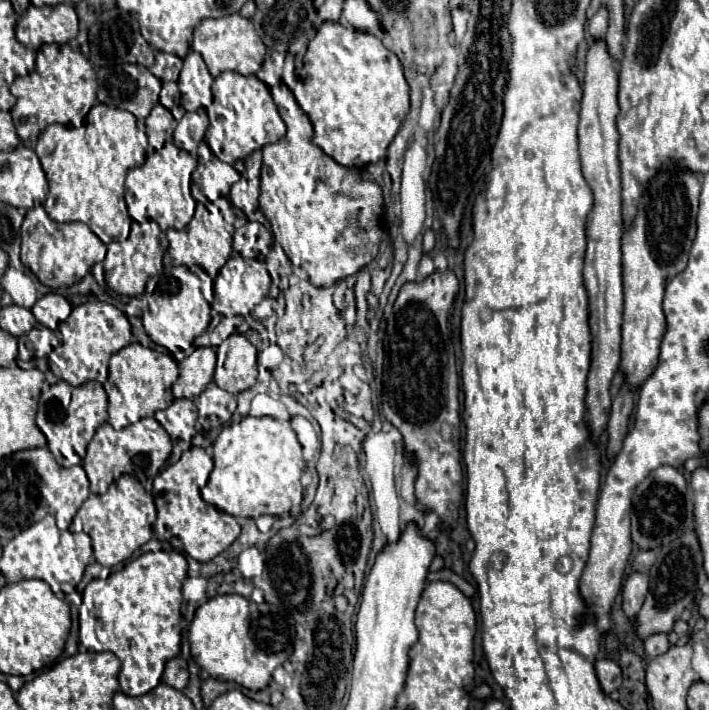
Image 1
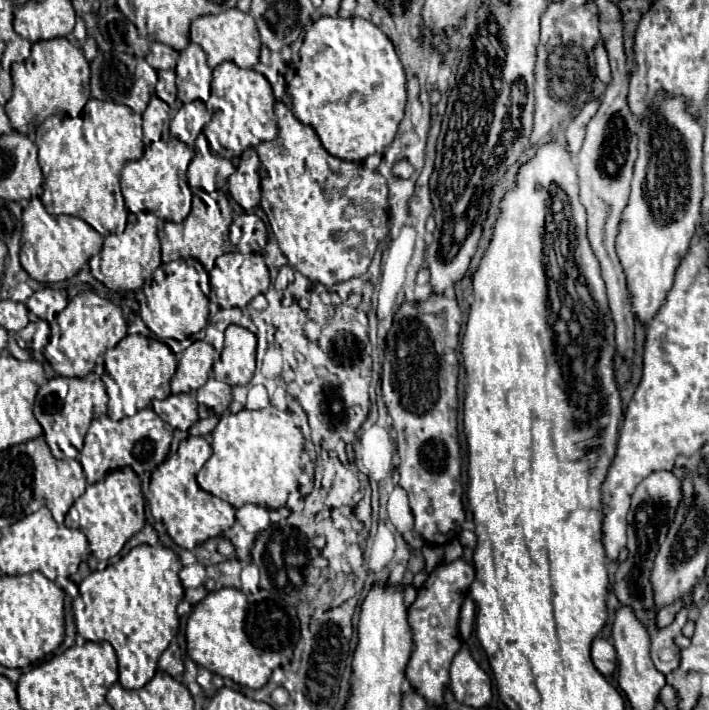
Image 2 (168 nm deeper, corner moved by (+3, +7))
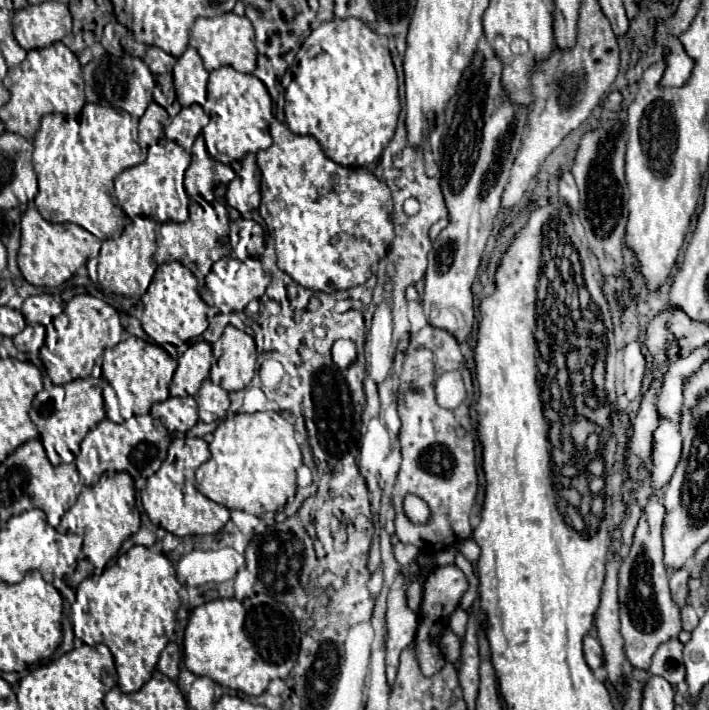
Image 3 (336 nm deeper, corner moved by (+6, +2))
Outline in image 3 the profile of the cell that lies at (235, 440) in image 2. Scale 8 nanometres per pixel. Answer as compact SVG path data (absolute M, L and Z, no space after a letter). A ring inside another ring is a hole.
M279 412L235 414L223 420L213 432L209 444L211 458L196 472L197 490L209 500L229 508L245 510L255 516L277 512L297 492L297 468L301 450L295 442L295 430Z

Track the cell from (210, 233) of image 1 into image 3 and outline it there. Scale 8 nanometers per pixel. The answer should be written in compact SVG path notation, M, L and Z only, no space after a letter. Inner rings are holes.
M198 195L191 197L187 222L162 224L158 234L160 237L157 238L155 261L158 265L172 261L181 262L192 271L199 283L203 285L206 275L211 271L213 262L231 254L229 222L230 218L224 204L222 205L222 218L219 218L211 203Z

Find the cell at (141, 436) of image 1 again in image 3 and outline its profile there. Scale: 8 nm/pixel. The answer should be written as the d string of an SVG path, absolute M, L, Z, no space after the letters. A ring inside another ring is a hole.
M149 414L133 416L121 424L115 424L105 418L81 442L81 452L75 458L75 466L83 478L83 484L87 486L97 484L101 474L107 470L129 472L135 478L135 482L143 482L151 474L155 474L163 464L163 460L167 458L169 442L171 442L171 436L165 430L165 426Z

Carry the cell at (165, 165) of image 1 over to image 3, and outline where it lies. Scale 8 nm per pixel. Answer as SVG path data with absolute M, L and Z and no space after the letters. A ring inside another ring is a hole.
M162 138L149 148L147 160L123 170L114 182L114 194L121 210L129 216L147 216L155 222L185 222L189 219L190 198L184 187L184 176L191 162L190 154L181 146Z

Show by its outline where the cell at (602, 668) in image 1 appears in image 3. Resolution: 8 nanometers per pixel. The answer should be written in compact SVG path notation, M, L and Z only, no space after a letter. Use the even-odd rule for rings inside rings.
M585 636L585 638L583 638L583 652L585 652L587 666L589 666L591 670L603 668L605 658L603 658L603 648L601 648L601 644L599 644L597 638L593 638L593 636Z

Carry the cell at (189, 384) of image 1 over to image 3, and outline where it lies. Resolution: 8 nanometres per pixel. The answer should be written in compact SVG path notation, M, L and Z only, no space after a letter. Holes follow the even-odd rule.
M195 342L179 358L179 366L173 374L169 394L171 396L195 396L201 382L209 376L213 364L213 352L207 342Z

